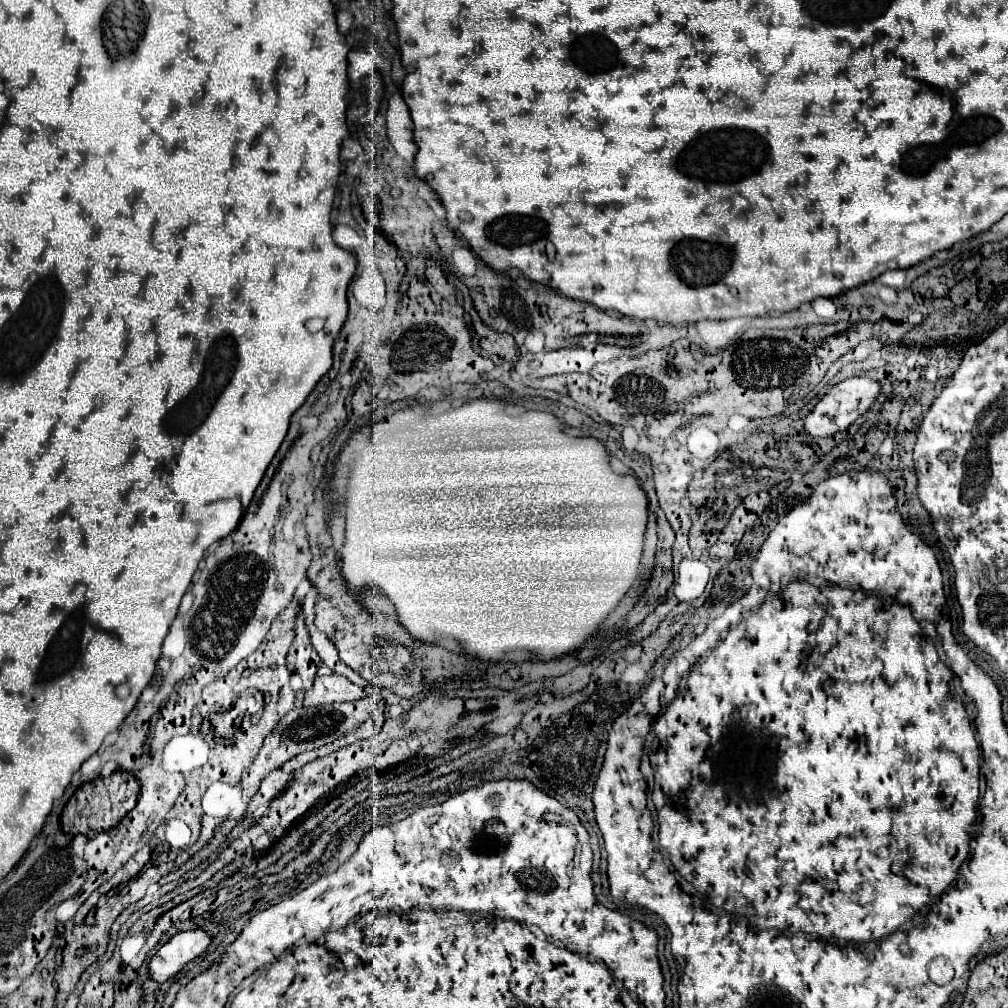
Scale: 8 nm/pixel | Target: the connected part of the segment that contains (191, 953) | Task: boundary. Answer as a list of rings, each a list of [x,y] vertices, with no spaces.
[[[202,928],[172,936],[152,958],[150,978],[156,982],[166,982],[174,978],[188,962],[204,954],[210,944],[212,944],[212,936]]]

